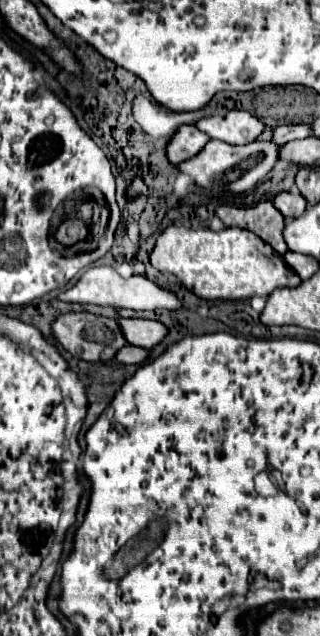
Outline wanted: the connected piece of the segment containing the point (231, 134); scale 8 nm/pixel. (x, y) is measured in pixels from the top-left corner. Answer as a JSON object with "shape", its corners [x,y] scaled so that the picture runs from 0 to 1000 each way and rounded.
{"shape":[[[725,171],[700,184],[644,184],[613,193],[625,206],[656,212],[656,219],[681,219],[719,228],[769,228],[806,219],[825,206],[825,193],[806,190],[775,175]]]}

